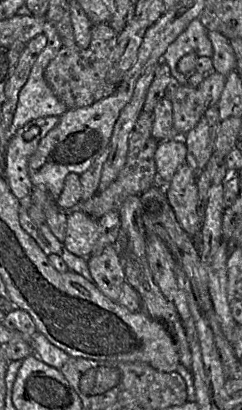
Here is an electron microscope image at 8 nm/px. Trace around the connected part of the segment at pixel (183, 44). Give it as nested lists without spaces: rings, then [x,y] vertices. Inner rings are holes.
[[[199,19],[192,21],[184,32],[182,32],[174,42],[172,42],[162,56],[161,63],[168,65],[174,78],[187,88],[192,88],[186,84],[186,76],[177,71],[178,61],[186,55],[195,54],[198,56],[212,57],[213,47],[208,37],[208,30],[203,26]]]

